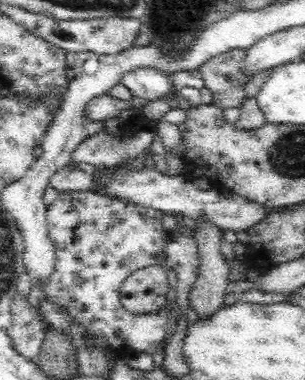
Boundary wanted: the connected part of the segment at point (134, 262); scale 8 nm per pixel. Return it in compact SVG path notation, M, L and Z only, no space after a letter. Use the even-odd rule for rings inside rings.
M91 190L61 192L47 208L46 222L57 252L57 264L55 264L55 273L52 275L50 284L46 287L44 294L46 301L61 303L69 315L75 315L79 323L83 323L93 333L101 335L121 358L139 353L150 356L155 354L165 338L167 324L169 324L170 316L165 316L165 312L171 313L171 309L176 306L175 298L177 298L178 288L177 272L167 265L165 248L171 241L171 232L165 230L163 226L163 214L144 206L100 196ZM157 265L166 267L170 285L165 312L163 314L160 312L133 314L125 310L119 300L119 290L125 278L140 268Z

